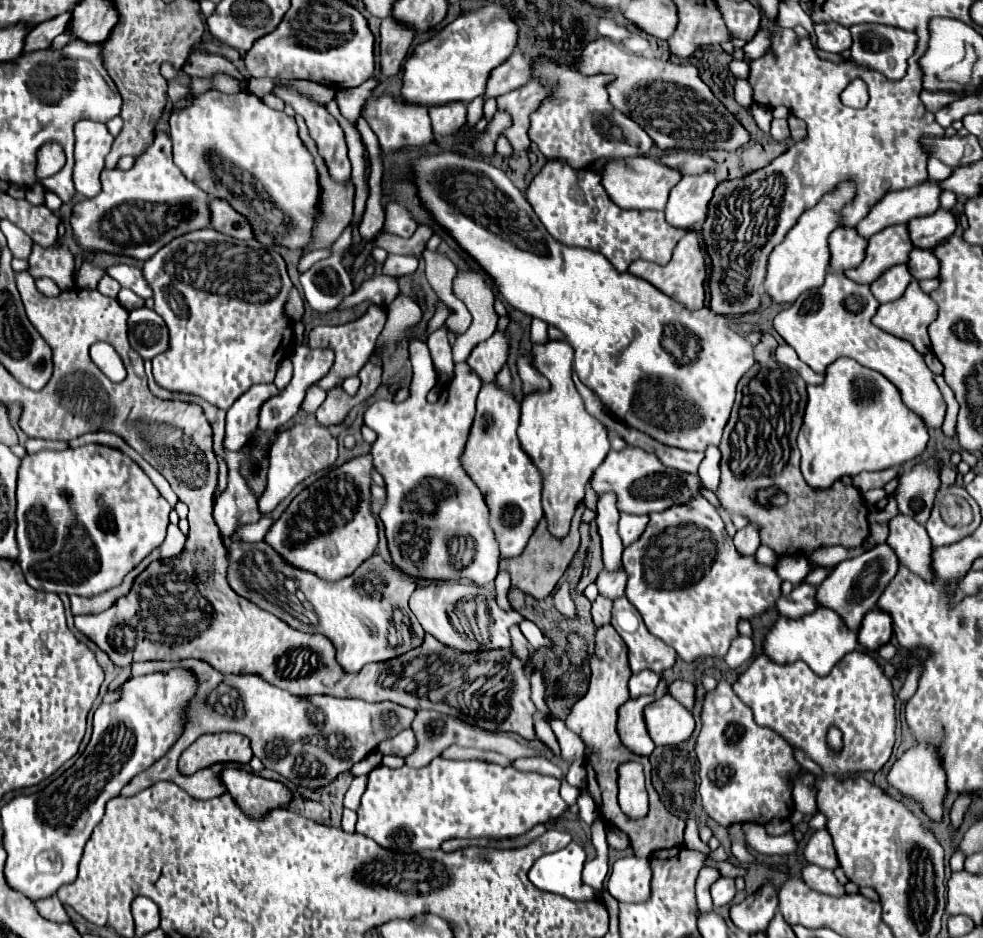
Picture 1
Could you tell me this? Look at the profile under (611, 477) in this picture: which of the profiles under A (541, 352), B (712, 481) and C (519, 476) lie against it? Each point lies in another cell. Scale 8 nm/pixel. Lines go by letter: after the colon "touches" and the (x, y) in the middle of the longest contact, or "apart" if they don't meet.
A: touches (599, 464)
B: touches (700, 478)
C: apart

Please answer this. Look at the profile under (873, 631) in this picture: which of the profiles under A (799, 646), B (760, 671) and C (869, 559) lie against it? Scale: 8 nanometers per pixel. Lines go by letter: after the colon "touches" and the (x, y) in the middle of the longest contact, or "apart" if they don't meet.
A: touches (857, 639)
B: touches (866, 649)
C: touches (863, 617)

